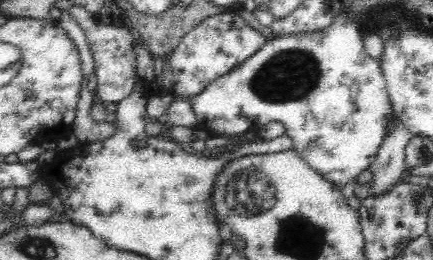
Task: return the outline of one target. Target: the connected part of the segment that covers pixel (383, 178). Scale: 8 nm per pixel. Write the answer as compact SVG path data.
M396 119L389 126L382 144L379 144L375 159L370 163L373 182L370 183L372 197L402 182L405 166L405 148L411 139L408 127Z

